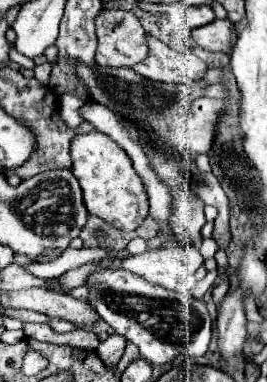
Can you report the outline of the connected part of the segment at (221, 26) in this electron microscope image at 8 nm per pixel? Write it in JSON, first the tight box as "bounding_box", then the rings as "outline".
{"bounding_box":[191,20,233,52],"outline":[[[215,20],[203,28],[195,28],[191,32],[193,42],[209,52],[229,52],[233,48],[231,42],[233,22],[231,20]]]}

